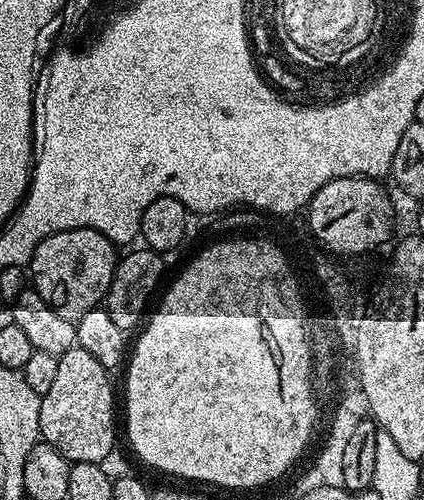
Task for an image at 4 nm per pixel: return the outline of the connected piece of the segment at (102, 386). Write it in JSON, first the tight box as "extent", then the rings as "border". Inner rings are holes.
{"extent":[39,344,115,464],"border":[[[77,344],[57,358],[53,385],[41,396],[39,432],[42,441],[57,448],[72,464],[106,463],[115,446],[115,390],[111,378],[109,371]]]}

